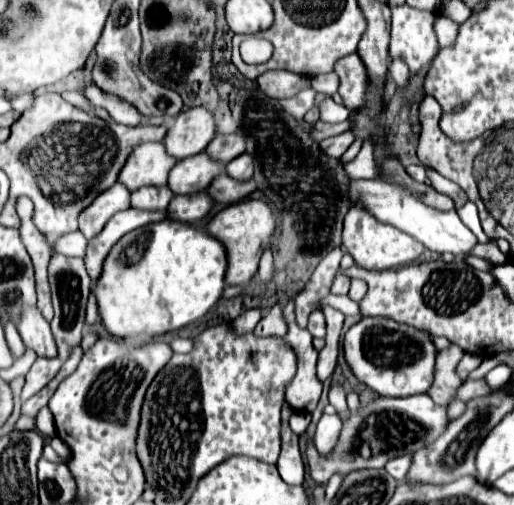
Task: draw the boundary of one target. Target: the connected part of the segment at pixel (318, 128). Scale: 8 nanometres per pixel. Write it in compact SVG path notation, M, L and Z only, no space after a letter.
M316 121L314 125L312 125L312 137L316 137L318 141L322 141L322 139L326 139L326 137L330 137L330 135L338 135L338 133L342 133L342 131L348 131L348 121L344 121L344 123L338 123L338 125L328 125L328 123L322 123L322 121Z

